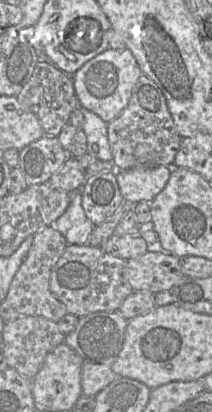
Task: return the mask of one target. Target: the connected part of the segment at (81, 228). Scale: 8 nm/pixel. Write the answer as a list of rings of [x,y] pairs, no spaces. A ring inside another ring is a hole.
[[[81,188],[71,193],[68,208],[51,226],[65,237],[68,245],[89,244],[90,234],[95,225],[88,219],[83,209]]]

